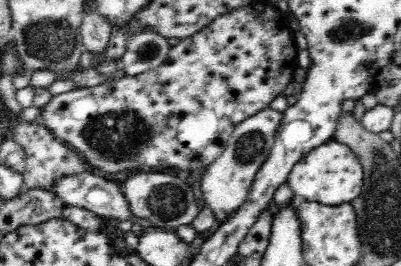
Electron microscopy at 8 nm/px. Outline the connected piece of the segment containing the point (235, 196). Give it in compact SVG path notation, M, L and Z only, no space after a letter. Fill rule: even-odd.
M269 107L245 119L235 127L222 154L202 171L200 193L204 197L205 206L209 209L208 215L212 216L218 225L230 221L232 215L236 215L248 201L258 170L270 156L282 118L283 113Z

